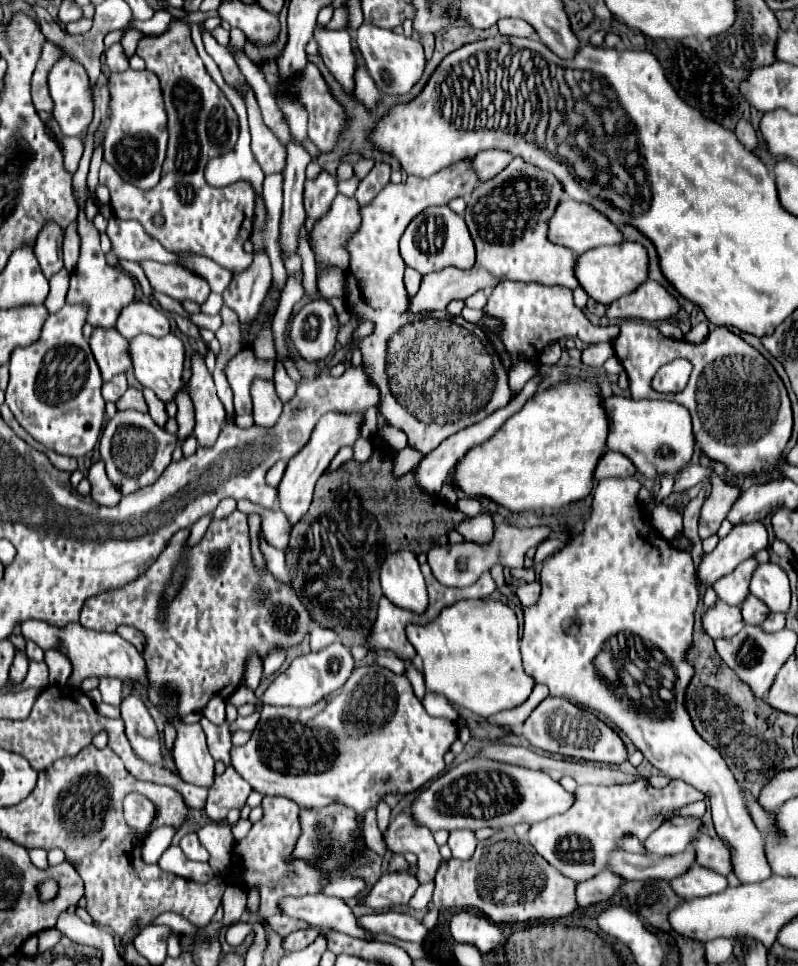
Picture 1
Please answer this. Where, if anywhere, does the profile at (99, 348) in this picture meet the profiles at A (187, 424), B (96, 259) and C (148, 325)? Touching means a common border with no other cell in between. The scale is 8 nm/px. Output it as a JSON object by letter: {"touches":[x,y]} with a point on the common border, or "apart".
{"A":"apart","B":{"touches":[104,326]},"C":{"touches":[121,333]}}

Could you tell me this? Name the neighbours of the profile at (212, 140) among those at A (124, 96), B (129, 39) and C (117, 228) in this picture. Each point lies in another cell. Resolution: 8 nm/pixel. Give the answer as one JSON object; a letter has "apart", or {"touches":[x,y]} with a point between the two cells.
{"A":{"touches":[166,144]},"B":{"touches":[137,43]},"C":{"touches":[145,231]}}

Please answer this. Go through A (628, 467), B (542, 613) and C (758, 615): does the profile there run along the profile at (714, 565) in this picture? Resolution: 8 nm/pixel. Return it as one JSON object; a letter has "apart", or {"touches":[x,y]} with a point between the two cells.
{"A":"apart","B":{"touches":[696,576]},"C":"apart"}

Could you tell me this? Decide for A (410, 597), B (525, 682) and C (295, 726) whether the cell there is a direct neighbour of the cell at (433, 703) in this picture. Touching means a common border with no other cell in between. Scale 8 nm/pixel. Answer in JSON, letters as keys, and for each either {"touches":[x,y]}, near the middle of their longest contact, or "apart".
{"A":"apart","B":{"touches":[442,694]},"C":{"touches":[434,716]}}

